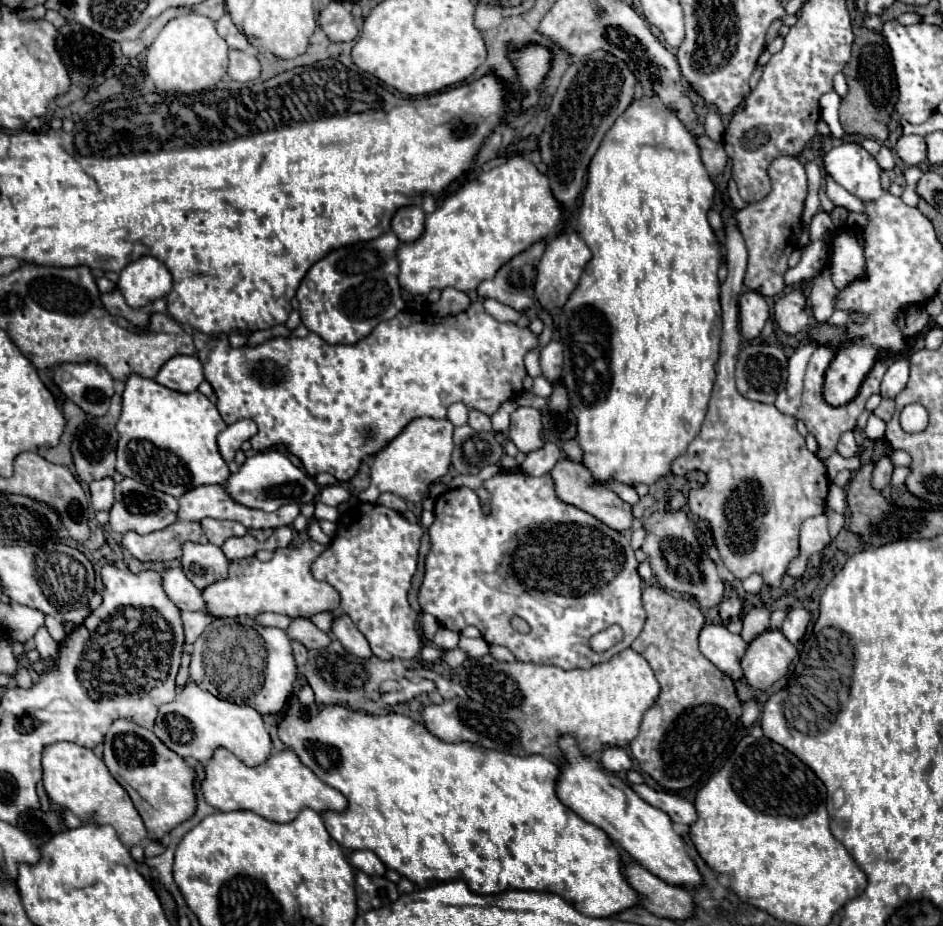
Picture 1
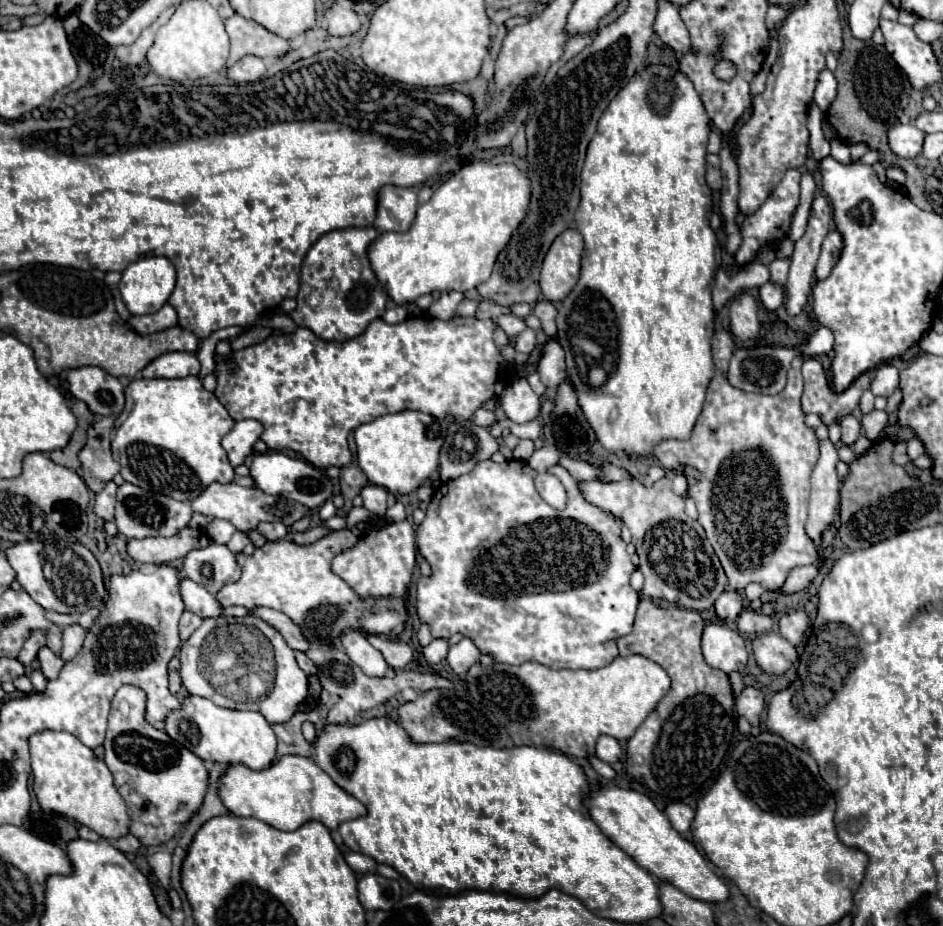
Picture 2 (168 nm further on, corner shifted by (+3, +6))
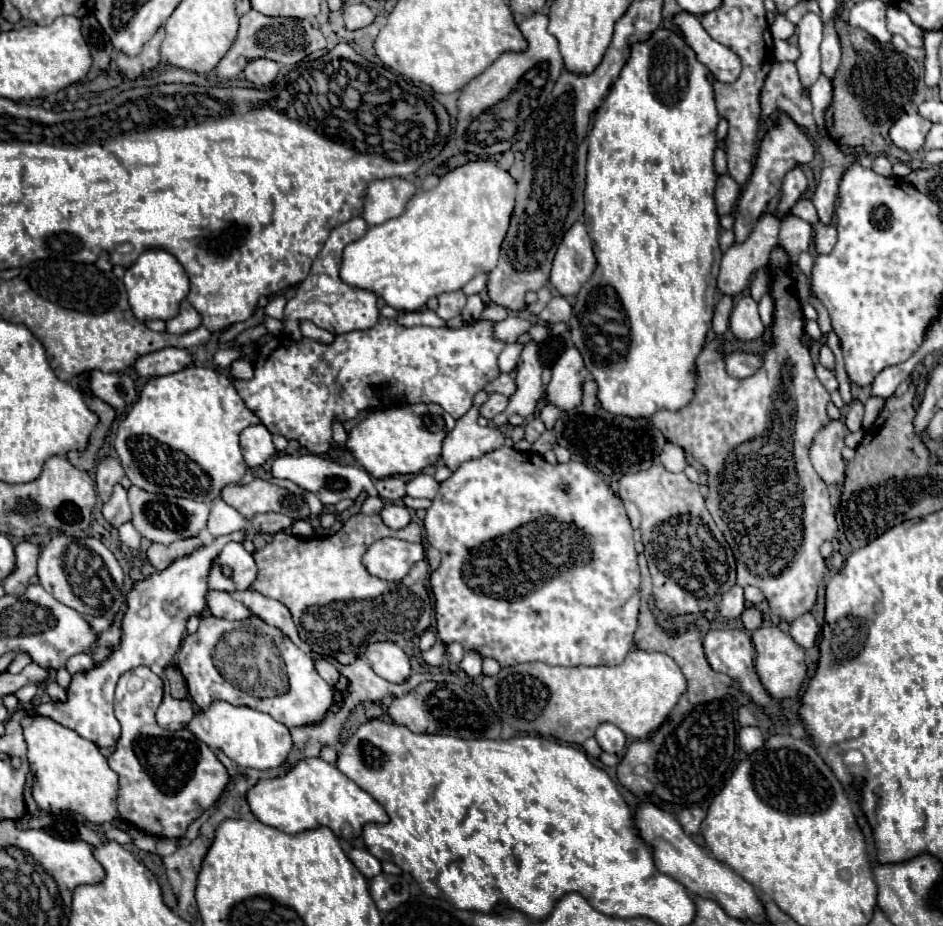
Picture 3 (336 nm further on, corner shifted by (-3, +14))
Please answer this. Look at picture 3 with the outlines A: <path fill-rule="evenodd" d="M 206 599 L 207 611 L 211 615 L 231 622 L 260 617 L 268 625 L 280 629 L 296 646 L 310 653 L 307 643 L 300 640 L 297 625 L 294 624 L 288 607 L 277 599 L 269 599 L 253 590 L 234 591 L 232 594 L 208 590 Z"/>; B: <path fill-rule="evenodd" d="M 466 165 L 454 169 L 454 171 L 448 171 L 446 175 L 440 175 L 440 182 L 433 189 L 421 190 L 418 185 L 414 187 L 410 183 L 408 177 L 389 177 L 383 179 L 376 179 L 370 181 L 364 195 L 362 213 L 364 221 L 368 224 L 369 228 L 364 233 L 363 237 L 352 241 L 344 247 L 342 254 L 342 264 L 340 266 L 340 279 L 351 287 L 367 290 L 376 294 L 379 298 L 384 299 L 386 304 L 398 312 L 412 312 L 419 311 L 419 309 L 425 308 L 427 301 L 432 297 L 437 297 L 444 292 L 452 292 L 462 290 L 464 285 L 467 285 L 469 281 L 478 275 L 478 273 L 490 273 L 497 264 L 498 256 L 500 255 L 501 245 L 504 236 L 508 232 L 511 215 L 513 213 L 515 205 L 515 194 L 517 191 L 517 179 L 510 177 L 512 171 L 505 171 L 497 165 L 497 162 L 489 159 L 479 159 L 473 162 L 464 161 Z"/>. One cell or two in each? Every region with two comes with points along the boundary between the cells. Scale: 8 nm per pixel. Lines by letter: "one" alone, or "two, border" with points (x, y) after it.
A: two, border (230, 596), (242, 603), (253, 615)
B: two, border (418, 188), (407, 200), (398, 216), (369, 227)

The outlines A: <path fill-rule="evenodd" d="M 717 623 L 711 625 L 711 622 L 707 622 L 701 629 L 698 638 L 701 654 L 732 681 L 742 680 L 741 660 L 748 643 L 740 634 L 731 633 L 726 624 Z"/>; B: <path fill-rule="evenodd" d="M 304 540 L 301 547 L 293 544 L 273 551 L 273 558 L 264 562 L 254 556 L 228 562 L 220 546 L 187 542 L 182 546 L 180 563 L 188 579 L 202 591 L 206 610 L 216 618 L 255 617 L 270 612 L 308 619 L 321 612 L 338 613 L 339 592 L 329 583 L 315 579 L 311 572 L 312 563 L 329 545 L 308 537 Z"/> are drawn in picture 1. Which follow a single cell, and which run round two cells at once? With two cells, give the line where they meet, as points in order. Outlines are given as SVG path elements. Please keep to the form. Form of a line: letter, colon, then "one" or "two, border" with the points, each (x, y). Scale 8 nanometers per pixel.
A: one
B: two, border (230, 562), (227, 577), (212, 582), (203, 591)

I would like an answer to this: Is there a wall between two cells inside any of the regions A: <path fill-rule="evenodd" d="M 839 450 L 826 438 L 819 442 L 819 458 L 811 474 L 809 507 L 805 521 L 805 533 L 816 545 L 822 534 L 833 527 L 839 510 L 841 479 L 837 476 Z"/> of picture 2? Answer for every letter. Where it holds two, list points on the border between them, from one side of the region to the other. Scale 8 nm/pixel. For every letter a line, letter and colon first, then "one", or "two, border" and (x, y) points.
A: one

